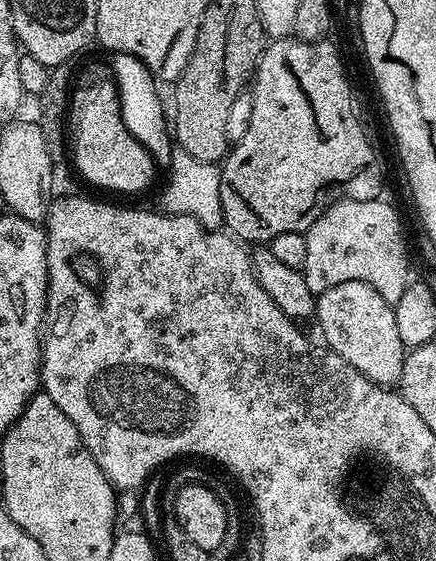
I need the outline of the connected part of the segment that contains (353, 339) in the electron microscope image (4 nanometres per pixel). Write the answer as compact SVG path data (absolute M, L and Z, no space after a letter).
M344 281L344 285L332 285L332 289L317 296L316 323L322 326L325 346L344 357L348 365L360 369L360 373L374 383L397 384L402 376L404 348L396 330L393 306L384 301L372 285L364 285L364 281Z

